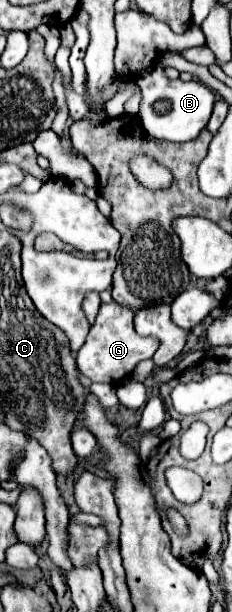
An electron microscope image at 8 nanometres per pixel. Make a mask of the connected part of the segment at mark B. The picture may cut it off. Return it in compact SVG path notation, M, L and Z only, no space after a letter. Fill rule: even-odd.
M162 65L148 67L148 71L140 73L136 81L142 89L138 121L150 137L164 139L164 141L174 141L174 143L184 143L184 141L196 139L198 133L206 127L206 123L212 115L212 105L214 105L214 93L206 85L202 85L198 81L188 81L186 83L186 81L180 81L180 79L168 79L164 75ZM158 101L168 103L168 111L160 113L156 109Z

